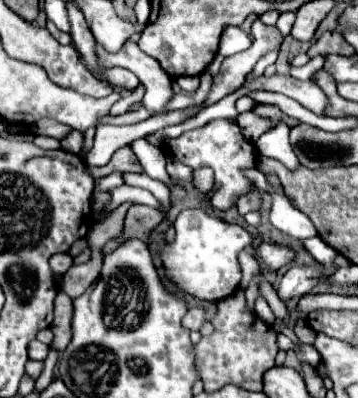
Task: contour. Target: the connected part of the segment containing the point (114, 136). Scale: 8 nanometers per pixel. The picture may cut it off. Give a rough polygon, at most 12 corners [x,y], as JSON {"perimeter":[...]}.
{"perimeter":[[204,103],[150,116],[130,126],[98,124],[86,155],[104,166],[112,154],[164,126],[177,125],[204,108]]}

